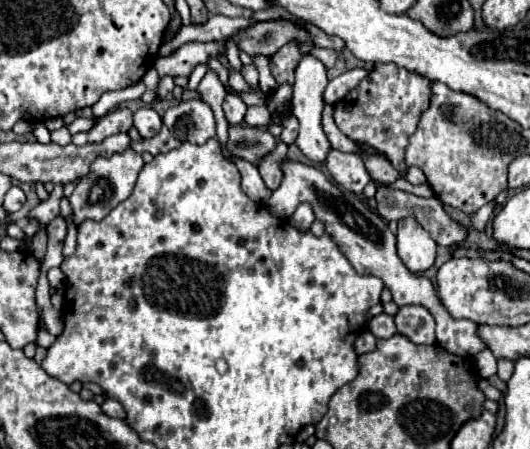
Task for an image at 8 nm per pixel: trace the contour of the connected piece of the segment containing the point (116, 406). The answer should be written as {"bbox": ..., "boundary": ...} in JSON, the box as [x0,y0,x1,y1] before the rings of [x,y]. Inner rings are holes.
{"bbox":[101,398,125,418],"boundary":[[[105,398],[105,402],[101,404],[101,410],[103,410],[103,414],[107,414],[109,418],[125,418],[125,410],[121,408],[121,404],[119,404],[117,400]]]}

